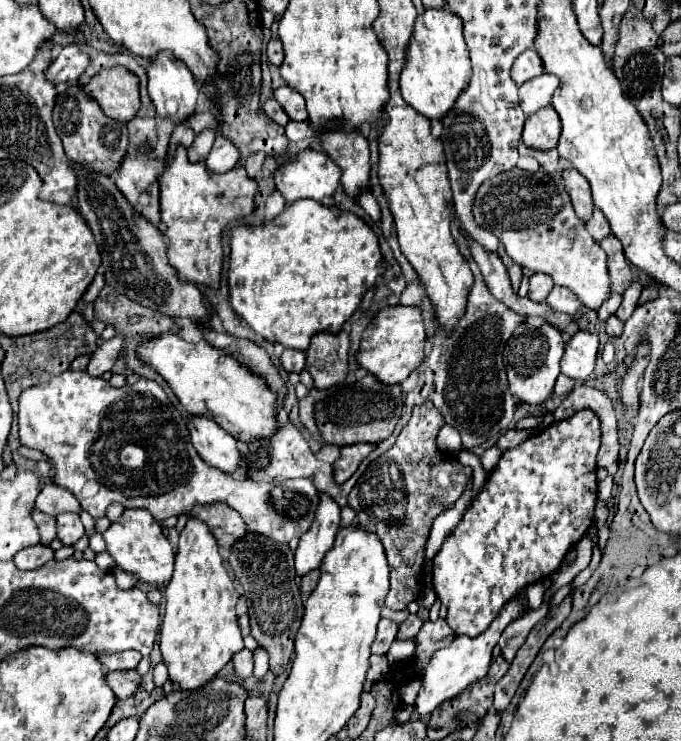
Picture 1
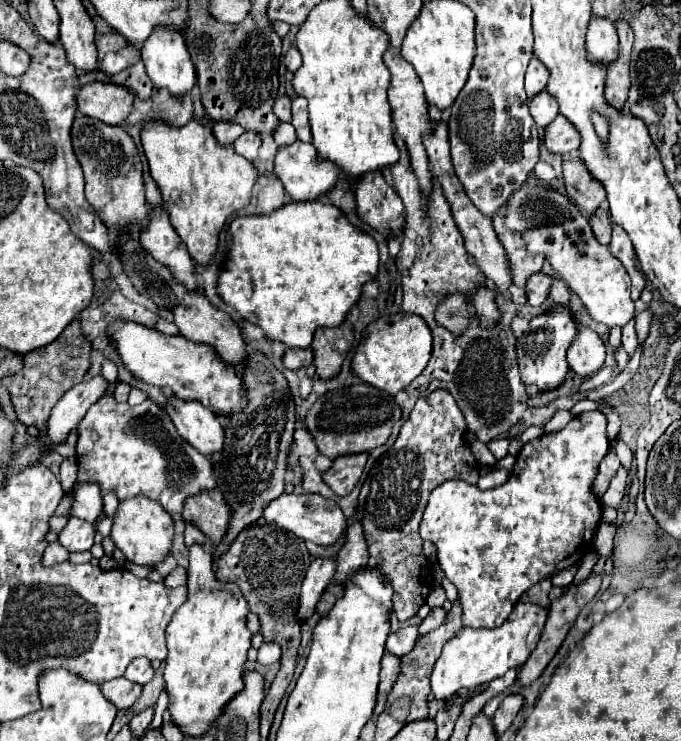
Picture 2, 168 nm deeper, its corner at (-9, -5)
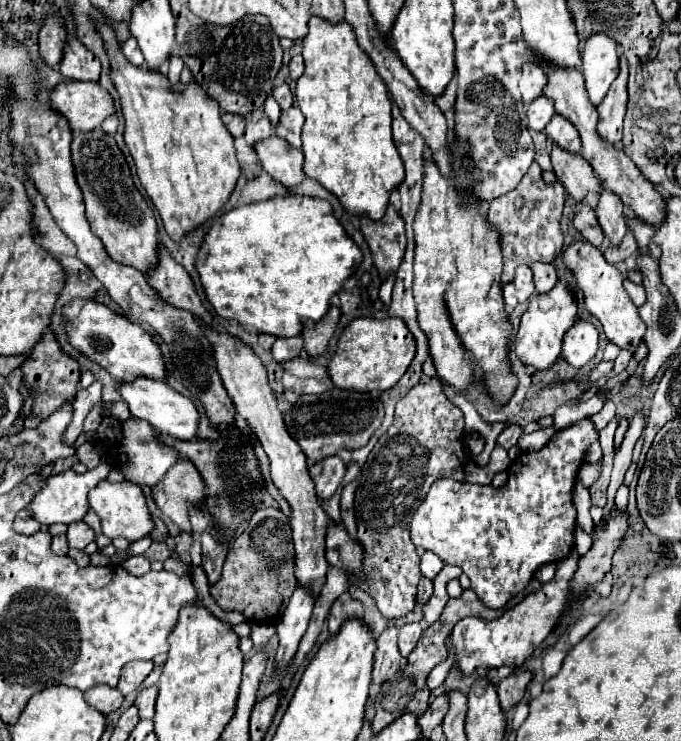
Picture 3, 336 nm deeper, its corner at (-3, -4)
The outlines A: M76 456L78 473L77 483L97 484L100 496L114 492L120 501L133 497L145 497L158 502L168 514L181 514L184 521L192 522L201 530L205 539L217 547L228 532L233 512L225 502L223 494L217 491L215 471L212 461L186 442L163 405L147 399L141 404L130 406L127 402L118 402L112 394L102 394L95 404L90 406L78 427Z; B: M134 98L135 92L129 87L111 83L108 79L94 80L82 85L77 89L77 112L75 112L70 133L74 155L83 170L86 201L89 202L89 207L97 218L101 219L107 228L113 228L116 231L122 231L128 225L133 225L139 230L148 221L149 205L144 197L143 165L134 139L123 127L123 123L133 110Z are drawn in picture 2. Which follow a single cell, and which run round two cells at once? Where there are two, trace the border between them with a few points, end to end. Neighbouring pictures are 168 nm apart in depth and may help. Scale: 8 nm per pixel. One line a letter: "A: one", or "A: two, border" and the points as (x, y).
A: two, border (216, 489), (190, 496), (183, 504), (181, 513)
B: two, border (77, 109), (110, 125), (122, 125)

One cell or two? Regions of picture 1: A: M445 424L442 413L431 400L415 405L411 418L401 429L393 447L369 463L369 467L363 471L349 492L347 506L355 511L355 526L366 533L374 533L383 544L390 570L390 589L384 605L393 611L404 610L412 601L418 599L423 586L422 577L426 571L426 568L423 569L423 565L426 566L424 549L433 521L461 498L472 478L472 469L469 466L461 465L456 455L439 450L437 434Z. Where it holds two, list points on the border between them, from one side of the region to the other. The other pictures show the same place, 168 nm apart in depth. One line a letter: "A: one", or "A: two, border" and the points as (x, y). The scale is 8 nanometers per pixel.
A: one

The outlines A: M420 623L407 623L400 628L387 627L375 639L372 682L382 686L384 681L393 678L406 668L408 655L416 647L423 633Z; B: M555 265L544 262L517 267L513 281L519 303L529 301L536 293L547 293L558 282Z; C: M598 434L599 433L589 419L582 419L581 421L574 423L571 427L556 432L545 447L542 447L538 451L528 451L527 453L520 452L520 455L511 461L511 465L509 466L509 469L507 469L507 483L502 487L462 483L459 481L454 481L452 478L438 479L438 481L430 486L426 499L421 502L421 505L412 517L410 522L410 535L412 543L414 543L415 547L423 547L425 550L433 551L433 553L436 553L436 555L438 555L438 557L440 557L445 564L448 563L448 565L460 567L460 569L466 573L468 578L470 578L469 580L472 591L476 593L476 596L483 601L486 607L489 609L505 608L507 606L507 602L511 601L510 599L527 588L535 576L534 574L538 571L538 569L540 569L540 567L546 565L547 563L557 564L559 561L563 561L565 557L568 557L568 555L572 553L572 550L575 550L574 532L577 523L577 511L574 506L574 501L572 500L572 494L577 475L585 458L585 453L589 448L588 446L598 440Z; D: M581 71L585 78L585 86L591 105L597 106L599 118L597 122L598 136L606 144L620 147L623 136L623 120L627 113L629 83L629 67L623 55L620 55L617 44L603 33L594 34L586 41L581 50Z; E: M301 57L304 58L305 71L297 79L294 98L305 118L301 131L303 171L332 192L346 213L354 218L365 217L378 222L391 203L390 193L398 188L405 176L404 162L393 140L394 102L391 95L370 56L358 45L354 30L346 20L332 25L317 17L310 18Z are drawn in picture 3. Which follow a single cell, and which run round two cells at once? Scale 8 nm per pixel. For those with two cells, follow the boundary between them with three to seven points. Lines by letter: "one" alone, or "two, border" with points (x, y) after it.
A: two, border (399, 628), (397, 647), (399, 652), (406, 658)
B: two, border (529, 265), (532, 279), (536, 292)
C: one
D: two, border (620, 55), (618, 58), (619, 72), (597, 106)
E: one

